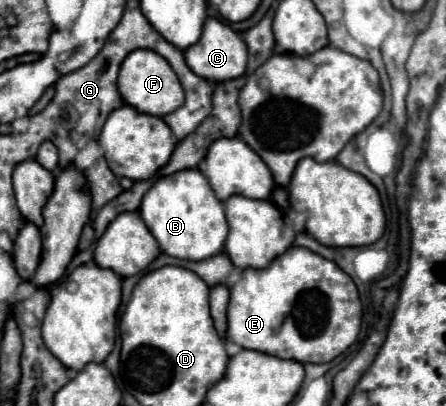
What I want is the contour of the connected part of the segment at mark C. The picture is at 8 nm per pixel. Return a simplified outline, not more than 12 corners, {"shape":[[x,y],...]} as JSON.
{"shape":[[206,19],[186,65],[216,83],[242,77],[248,61],[240,33]]}

